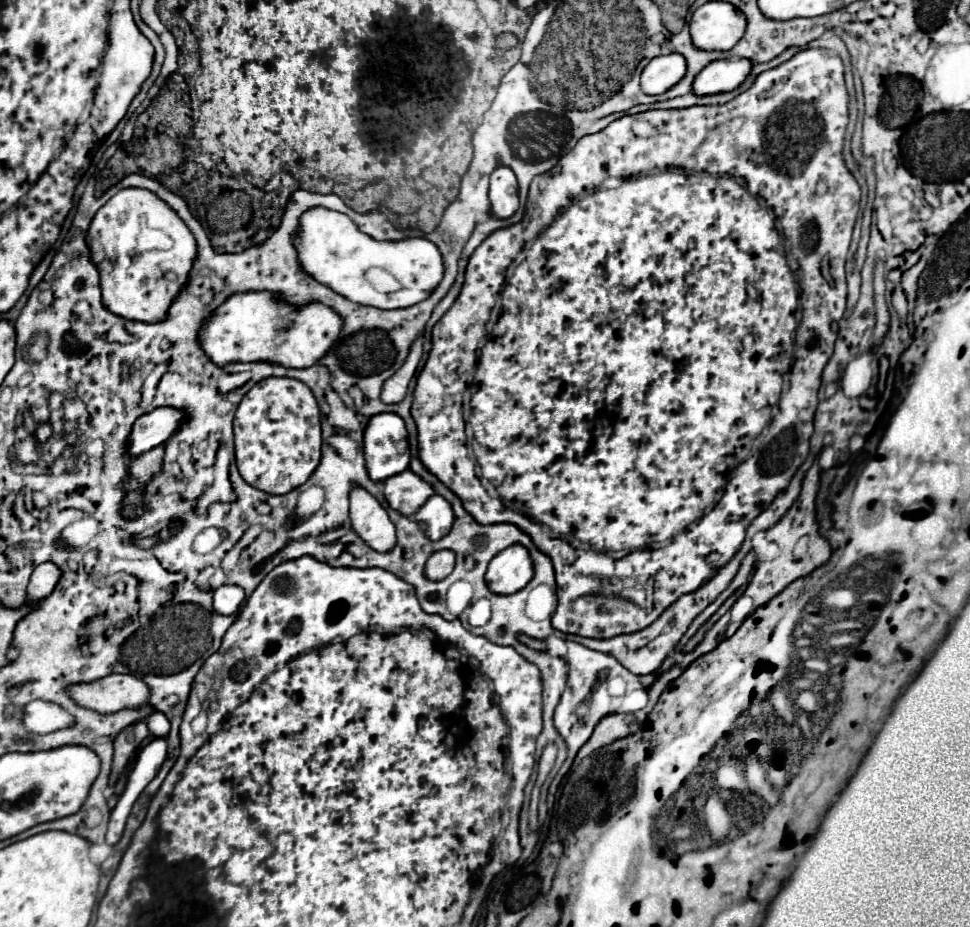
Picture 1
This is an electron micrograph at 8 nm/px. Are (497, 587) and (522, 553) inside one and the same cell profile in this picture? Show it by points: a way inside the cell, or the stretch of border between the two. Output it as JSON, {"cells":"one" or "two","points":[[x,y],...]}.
{"cells":"one","points":[[506,581]]}

